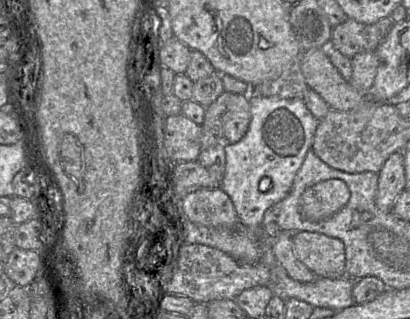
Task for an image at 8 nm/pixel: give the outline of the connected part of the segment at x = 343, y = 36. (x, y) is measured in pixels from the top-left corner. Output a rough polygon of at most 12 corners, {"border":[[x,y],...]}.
{"border":[[352,18],[333,27],[332,42],[353,58],[375,52],[394,22]]}

